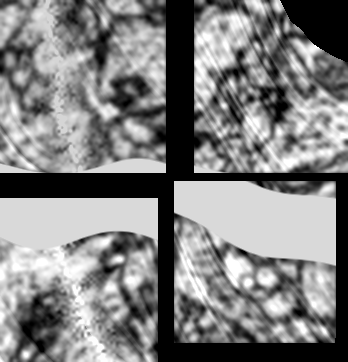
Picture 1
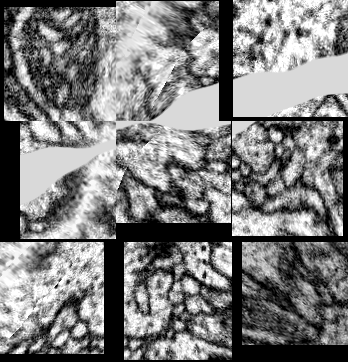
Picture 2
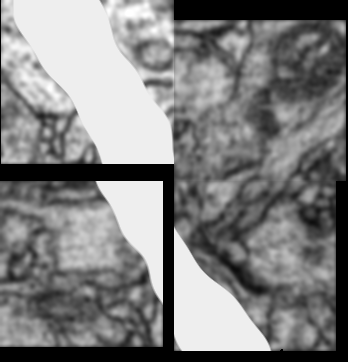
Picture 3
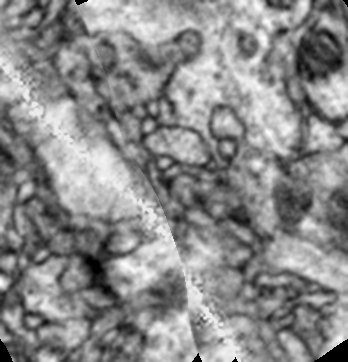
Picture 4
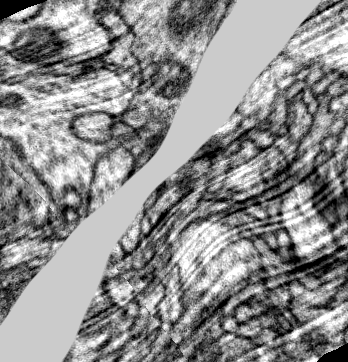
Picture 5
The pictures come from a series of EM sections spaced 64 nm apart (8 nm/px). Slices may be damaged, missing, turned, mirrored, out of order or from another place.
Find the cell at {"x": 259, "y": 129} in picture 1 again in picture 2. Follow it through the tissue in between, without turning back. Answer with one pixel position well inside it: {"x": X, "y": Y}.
{"x": 252, "y": 143}

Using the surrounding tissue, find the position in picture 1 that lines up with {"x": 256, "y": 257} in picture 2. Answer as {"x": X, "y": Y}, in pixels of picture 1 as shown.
{"x": 125, "y": 57}

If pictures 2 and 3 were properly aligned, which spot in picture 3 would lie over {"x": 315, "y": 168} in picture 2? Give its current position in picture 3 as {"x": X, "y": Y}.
{"x": 15, "y": 154}

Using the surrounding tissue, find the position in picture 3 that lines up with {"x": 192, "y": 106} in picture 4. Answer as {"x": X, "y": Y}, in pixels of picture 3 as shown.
{"x": 57, "y": 99}

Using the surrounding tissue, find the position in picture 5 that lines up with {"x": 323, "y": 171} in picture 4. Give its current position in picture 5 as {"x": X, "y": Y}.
{"x": 153, "y": 50}

